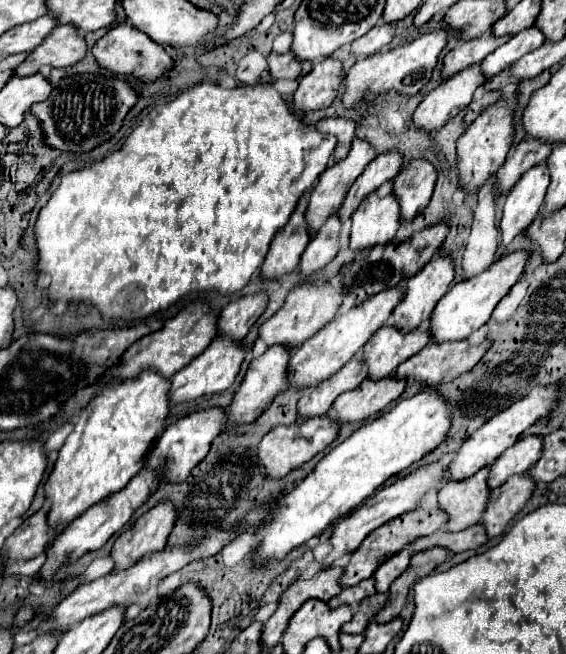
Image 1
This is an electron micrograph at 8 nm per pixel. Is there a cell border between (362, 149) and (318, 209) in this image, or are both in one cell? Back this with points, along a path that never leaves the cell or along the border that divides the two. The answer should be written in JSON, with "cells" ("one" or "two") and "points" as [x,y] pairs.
{"cells":"one","points":[[327,202]]}

